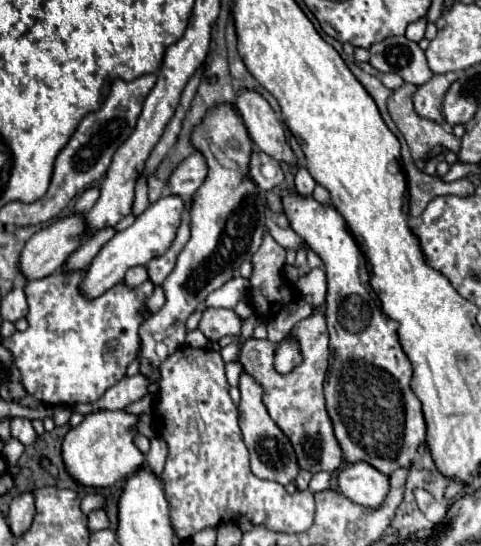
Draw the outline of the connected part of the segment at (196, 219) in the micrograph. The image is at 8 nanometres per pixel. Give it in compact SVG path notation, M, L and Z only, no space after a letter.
M218 105L206 113L200 125L192 131L192 143L198 151L208 159L208 179L202 183L190 211L192 237L188 245L178 255L178 263L174 271L162 283L166 293L166 303L152 315L148 315L140 325L140 373L148 379L148 393L158 391L160 381L160 363L162 359L156 353L156 343L162 341L168 353L180 349L186 337L186 319L204 303L206 295L214 289L222 287L230 281L240 263L250 259L266 233L264 223L264 201L260 199L260 191L246 177L248 159L252 155L252 143L244 121L232 105Z

